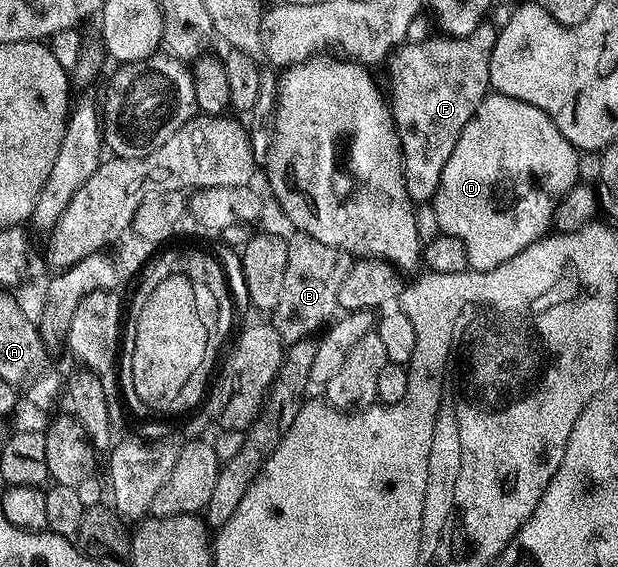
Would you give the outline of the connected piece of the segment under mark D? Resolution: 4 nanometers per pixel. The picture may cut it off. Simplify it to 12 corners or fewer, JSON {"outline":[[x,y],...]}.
{"outline":[[488,93],[433,199],[470,269],[552,227],[580,151]]}

